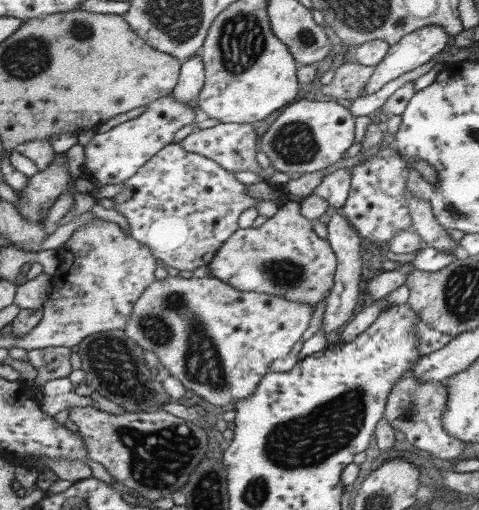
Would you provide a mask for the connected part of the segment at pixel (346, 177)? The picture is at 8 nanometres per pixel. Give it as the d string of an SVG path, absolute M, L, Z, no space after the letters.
M340 168L328 174L313 191L330 205L343 209L352 189L352 172L350 168Z

